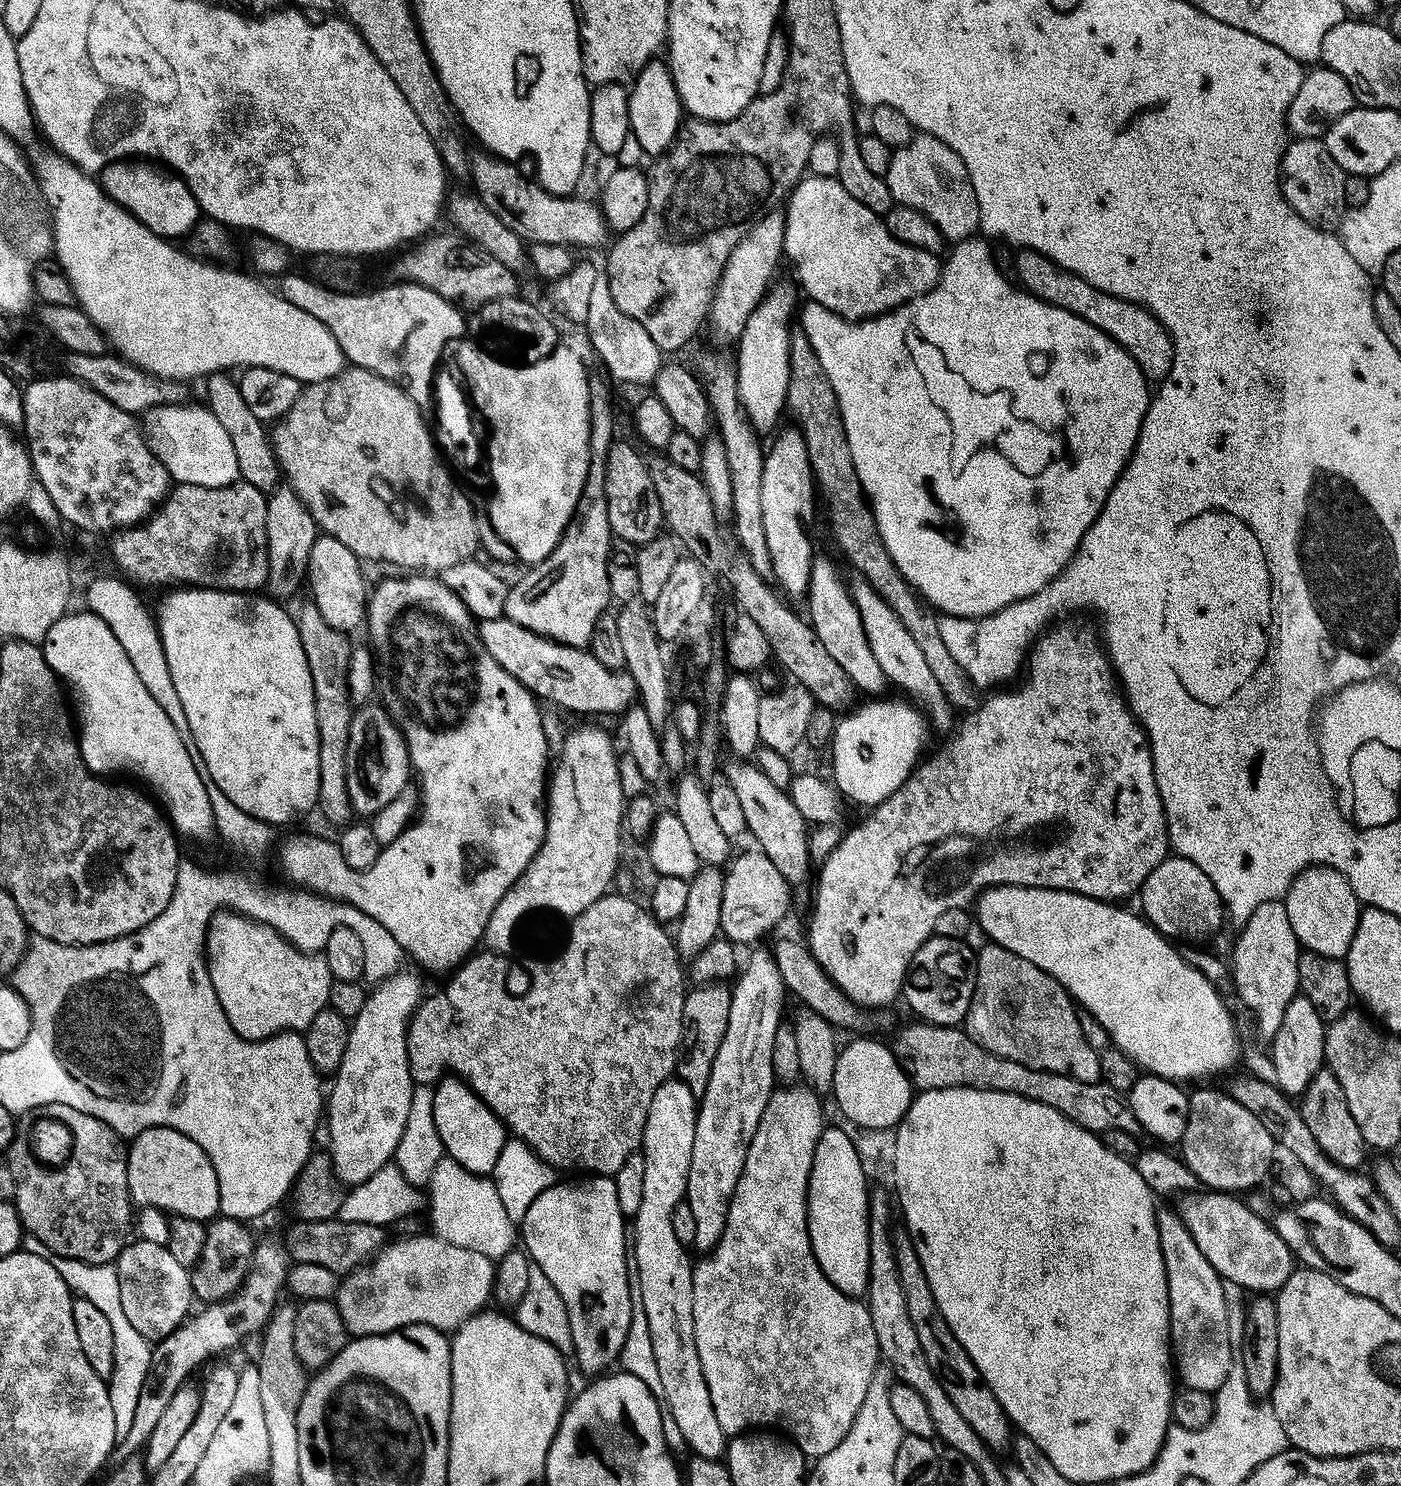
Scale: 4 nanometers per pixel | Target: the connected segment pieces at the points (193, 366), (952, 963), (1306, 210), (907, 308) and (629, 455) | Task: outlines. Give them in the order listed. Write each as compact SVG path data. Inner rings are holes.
M51 147L36 148L30 152L30 163L32 171L36 173L36 180L40 184L40 192L44 196L44 202L50 209L50 219L52 221L52 242L54 245L54 260L60 265L60 269L66 274L70 286L74 290L76 304L98 326L98 330L103 334L105 341L114 347L115 355L122 360L127 360L135 368L141 368L144 372L152 376L160 376L163 380L179 380L189 382L195 376L206 378L212 373L223 373L230 368L243 370L246 368L269 368L278 370L282 374L290 374L290 378L299 380L305 385L314 383L315 380L328 380L331 376L336 376L344 371L346 361L338 342L314 314L306 314L306 310L298 310L290 302L286 302L280 297L279 291L267 288L264 284L259 284L252 276L247 276L244 272L231 272L228 266L221 266L216 262L209 262L203 258L197 258L189 254L183 247L175 248L171 239L159 236L157 232L152 232L137 216L132 215L128 209L123 208L117 200L108 197L108 193L100 186L100 181L95 175L89 174L83 168L70 163L66 157L60 153L52 151Z
M933 934L914 954L904 979L902 1000L905 1000L921 1021L929 1024L956 1026L968 1012L976 985L976 952L963 939Z
M1296 138L1285 147L1284 157L1280 159L1280 191L1286 202L1303 220L1308 220L1317 226L1332 226L1343 217L1346 203L1343 194L1343 182L1346 173L1339 168L1338 162L1330 153L1320 138Z
M976 234L953 243L952 253L950 248L948 260L946 256L940 269L940 280L934 287L921 296L904 301L897 308L881 312L879 316L845 320L826 310L826 306L811 302L805 303L805 308L803 305L798 312L798 324L804 327L801 328L802 334L814 350L819 371L822 376L824 372L836 395L839 423L858 474L860 489L864 491L867 507L874 514L878 534L890 558L894 558L911 588L916 589L933 609L949 616L969 618L988 616L1015 600L1033 596L1068 565L1086 530L1096 521L1108 491L1114 487L1132 455L1150 399L1150 384L1144 371L1123 346L1081 316L1048 304L1013 283L1000 272L1000 264L992 257L992 248L987 243L991 244Z
M616 442L608 449L604 460L604 490L610 530L617 541L625 540L631 546L639 546L661 535L665 527L664 515L654 490L652 474L645 457L640 457L630 445Z

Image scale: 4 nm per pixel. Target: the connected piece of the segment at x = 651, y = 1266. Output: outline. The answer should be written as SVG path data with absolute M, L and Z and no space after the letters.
M669 1078L654 1090L654 1099L650 1101L650 1114L646 1114L646 1130L644 1131L644 1143L642 1151L644 1161L646 1162L646 1171L644 1173L642 1202L638 1206L638 1214L630 1224L630 1256L634 1261L634 1284L638 1289L638 1304L644 1307L643 1323L650 1330L650 1347L654 1350L654 1362L658 1362L658 1378L662 1382L663 1403L670 1406L670 1414L674 1414L674 1422L678 1430L682 1430L682 1438L685 1445L695 1455L706 1458L707 1460L720 1460L726 1452L726 1437L722 1426L718 1426L718 1414L714 1414L714 1402L710 1402L710 1386L706 1386L706 1378L702 1374L702 1362L698 1358L698 1346L694 1342L694 1278L692 1270L694 1267L693 1257L688 1257L689 1249L682 1242L678 1242L677 1235L674 1234L674 1206L678 1206L684 1200L686 1194L686 1178L690 1174L690 1154L694 1151L694 1132L698 1097L692 1093L690 1086L686 1086L678 1078Z

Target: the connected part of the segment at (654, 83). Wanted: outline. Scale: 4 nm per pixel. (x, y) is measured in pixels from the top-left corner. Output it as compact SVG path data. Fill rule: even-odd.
M653 58L636 76L629 87L627 116L630 120L629 133L638 139L645 155L656 158L663 155L675 141L679 133L684 111L680 96L673 84L672 73L667 63Z

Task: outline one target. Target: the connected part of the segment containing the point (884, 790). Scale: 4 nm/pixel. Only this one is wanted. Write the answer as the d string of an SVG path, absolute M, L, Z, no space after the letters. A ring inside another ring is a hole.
M882 698L862 705L853 716L841 715L835 721L830 743L831 779L836 791L841 797L849 796L854 803L867 806L880 804L906 782L921 759L920 750L928 731L927 719L913 703L878 699Z

